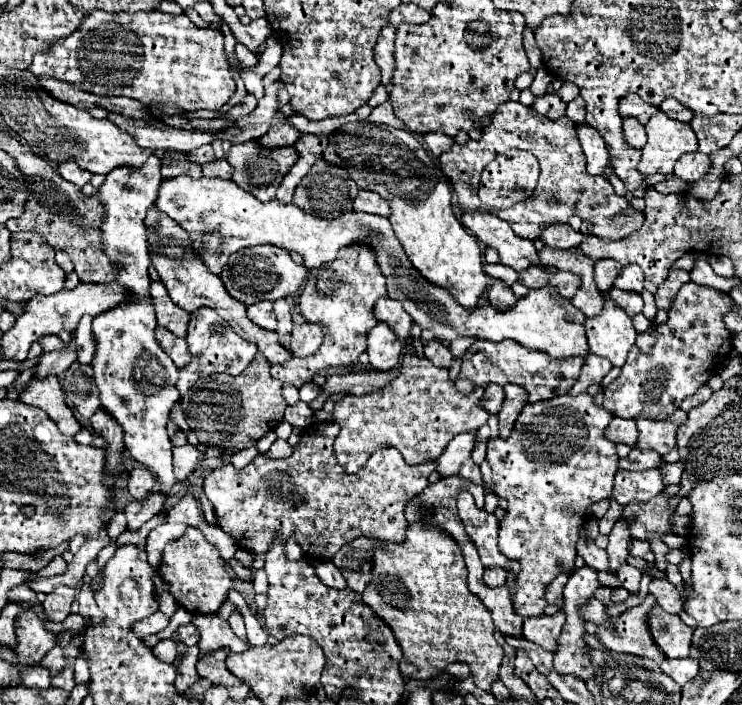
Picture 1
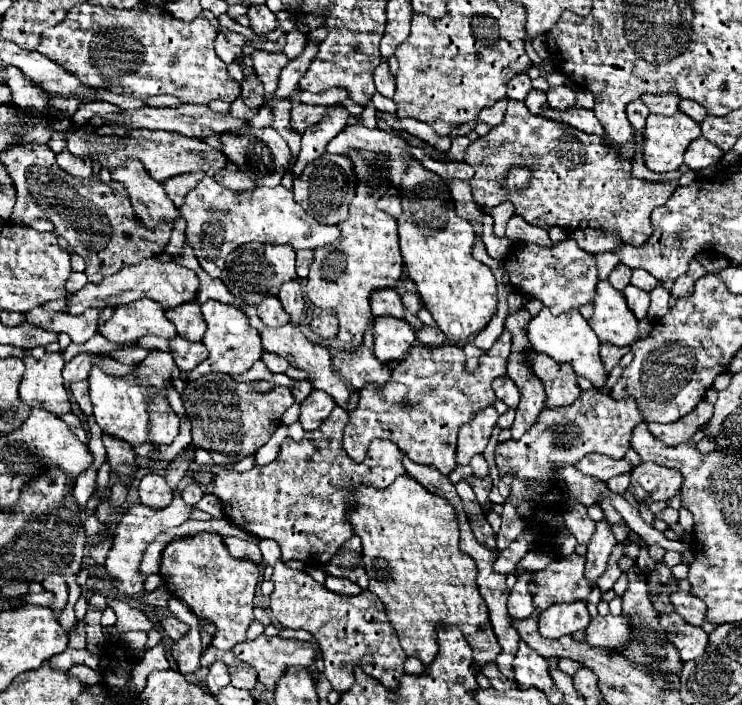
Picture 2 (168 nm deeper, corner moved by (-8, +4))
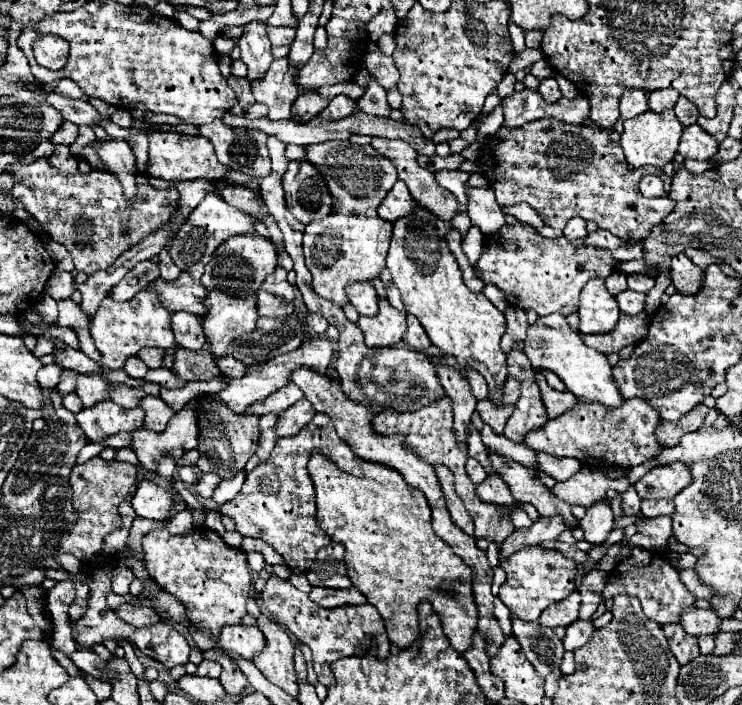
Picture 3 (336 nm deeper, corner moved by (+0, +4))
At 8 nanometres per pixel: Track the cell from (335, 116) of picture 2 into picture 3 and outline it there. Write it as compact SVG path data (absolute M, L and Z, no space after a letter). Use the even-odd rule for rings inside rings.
M337 95L335 99L329 101L329 105L325 107L325 113L319 113L317 117L323 121L337 121L337 119L343 119L343 117L355 113L353 107L355 107L355 101L351 101L345 95Z

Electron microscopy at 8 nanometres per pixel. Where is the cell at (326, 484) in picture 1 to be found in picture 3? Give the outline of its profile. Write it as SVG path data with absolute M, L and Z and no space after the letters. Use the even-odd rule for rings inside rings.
M317 413L313 421L301 429L301 433L293 437L281 437L269 461L249 471L239 495L221 505L221 513L235 521L241 535L267 541L279 555L283 555L287 567L293 573L307 573L315 561L317 551L331 543L331 537L317 525L315 489L307 471L307 463L315 449L329 457L341 471L363 477L363 459L357 457L355 451L337 437L333 419L327 413Z

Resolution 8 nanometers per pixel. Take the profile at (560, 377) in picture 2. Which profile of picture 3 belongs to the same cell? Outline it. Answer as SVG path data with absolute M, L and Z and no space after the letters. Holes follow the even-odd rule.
M535 371L535 377L537 377L537 383L541 387L541 397L543 397L543 403L545 403L545 409L547 409L549 419L565 413L567 409L571 409L575 405L577 397L573 397L573 393L549 389L549 385L545 381L545 375L541 371Z

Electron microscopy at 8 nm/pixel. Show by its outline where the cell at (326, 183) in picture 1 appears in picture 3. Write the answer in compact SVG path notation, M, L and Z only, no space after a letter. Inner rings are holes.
M291 161L283 177L283 189L289 211L303 225L323 219L333 211L333 197L317 165L309 161Z

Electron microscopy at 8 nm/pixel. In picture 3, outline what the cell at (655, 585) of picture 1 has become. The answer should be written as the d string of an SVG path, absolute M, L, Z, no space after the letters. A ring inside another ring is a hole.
M693 607L693 609L685 609L685 613L681 613L681 627L697 637L705 635L705 633L715 635L719 623L721 621L717 619L717 615L709 609Z

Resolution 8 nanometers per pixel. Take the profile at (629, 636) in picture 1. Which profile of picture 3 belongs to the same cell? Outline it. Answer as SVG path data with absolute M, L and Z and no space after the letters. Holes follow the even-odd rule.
M583 619L573 621L573 623L567 627L567 635L565 635L565 639L563 639L565 651L575 651L575 649L579 649L581 645L585 645L585 643L593 637L595 631L597 631L597 629L593 627L593 621L591 621L591 619L589 619L589 621L583 621Z

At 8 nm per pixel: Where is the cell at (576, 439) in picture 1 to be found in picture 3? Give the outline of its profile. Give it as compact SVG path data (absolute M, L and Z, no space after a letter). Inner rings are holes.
M625 399L619 409L605 409L605 405L577 401L569 413L549 419L541 429L525 435L525 445L533 451L543 451L557 457L575 457L591 469L621 467L631 469L655 457L659 443L655 437L655 425L659 423L657 411L643 399Z

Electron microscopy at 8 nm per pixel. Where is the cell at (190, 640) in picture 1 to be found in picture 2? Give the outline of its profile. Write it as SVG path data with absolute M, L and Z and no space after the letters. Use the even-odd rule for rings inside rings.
M173 615L163 617L163 619L159 621L159 627L161 627L161 631L163 631L167 637L171 637L173 641L177 641L177 637L181 637L181 635L185 635L185 633L189 631L189 627L187 627L185 623L181 623L179 619L175 619Z

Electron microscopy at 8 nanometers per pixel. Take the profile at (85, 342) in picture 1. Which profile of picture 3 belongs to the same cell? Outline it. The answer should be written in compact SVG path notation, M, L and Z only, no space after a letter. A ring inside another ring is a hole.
M57 363L45 365L45 367L37 373L37 381L39 381L39 385L41 385L43 389L47 389L47 387L57 387L57 383L59 383L63 371L65 371L65 369L59 367Z

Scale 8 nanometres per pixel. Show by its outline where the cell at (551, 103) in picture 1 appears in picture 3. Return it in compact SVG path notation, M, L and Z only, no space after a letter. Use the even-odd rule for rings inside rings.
M553 77L541 81L541 85L539 85L539 93L541 93L541 97L543 97L545 101L549 101L549 103L555 103L555 101L561 99L559 85L557 85L557 81L555 81Z

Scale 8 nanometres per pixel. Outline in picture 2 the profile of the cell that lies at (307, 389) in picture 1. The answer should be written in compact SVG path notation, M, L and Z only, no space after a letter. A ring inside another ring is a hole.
M297 381L295 387L291 389L291 393L293 393L293 397L295 397L295 403L301 403L301 401L311 393L311 389L313 389L313 387L309 387L307 381Z

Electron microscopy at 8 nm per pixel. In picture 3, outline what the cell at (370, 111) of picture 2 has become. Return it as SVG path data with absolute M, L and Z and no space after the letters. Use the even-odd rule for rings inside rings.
M373 137L371 145L395 163L399 179L407 183L413 199L419 205L427 207L431 213L446 222L450 222L458 213L459 203L456 197L447 189L441 189L441 185L437 185L429 169L421 169L417 165L417 153L409 143Z

